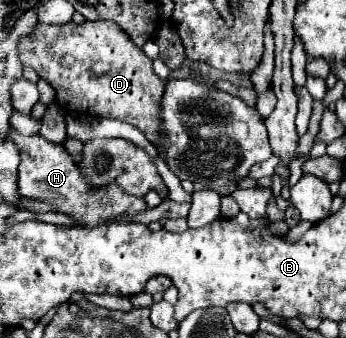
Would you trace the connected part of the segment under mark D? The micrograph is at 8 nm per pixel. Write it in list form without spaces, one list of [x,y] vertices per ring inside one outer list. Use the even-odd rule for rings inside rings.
[[[70,21],[62,29],[40,23],[18,43],[18,55],[24,65],[32,67],[56,91],[56,103],[62,109],[120,119],[138,127],[152,143],[162,141],[156,115],[164,83],[154,75],[152,59],[112,21],[84,21],[80,25]]]

